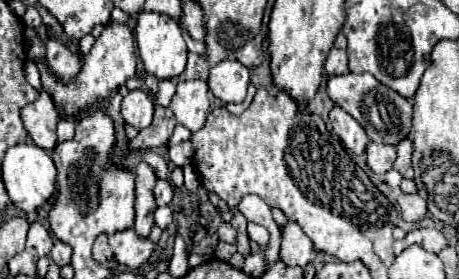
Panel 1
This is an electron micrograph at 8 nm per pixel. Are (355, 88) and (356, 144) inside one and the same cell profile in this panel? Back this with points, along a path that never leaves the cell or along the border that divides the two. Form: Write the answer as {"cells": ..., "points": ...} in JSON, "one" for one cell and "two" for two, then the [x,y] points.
{"cells":"two","points":[[335,105],[348,112],[350,116],[353,116],[354,120],[357,120],[358,124],[362,125],[371,141]]}

